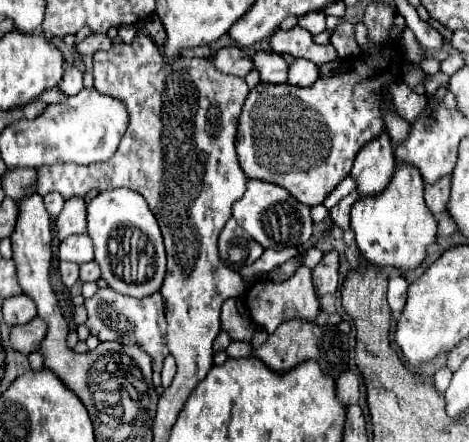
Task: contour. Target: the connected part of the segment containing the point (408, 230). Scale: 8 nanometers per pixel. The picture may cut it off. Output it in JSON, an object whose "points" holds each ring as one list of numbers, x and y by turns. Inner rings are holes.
{"points":[[398,167,394,171,394,177,390,181,390,185,378,195,378,197,370,197,370,199,358,199,352,207,352,229,356,235,356,245,362,253,362,257,380,269,398,269,400,273,410,273,416,267,422,265,428,247,436,241,436,221,432,217,432,213,428,211,426,203,424,203,424,181,420,177,420,173,410,167]]}

